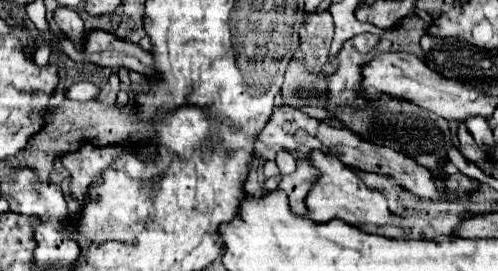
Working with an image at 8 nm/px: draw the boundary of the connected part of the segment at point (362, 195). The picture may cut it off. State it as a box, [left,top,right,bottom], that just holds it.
[306,151,404,225]

